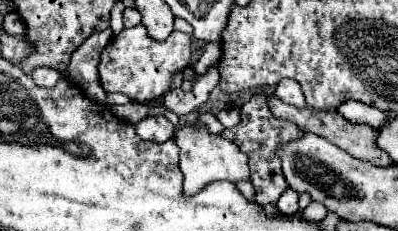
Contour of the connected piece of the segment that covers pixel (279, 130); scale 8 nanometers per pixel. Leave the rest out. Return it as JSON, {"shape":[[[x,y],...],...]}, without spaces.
{"shape":[[[254,95],[250,101],[246,101],[242,105],[242,121],[232,127],[232,129],[224,129],[224,137],[228,137],[230,141],[234,141],[246,155],[248,155],[248,165],[250,165],[250,183],[254,185],[254,201],[258,205],[266,205],[266,203],[276,203],[278,197],[288,189],[288,183],[282,175],[282,167],[280,167],[280,159],[276,157],[276,149],[292,139],[302,137],[304,133],[288,121],[276,119],[270,109],[268,109],[268,101],[264,95]]]}

